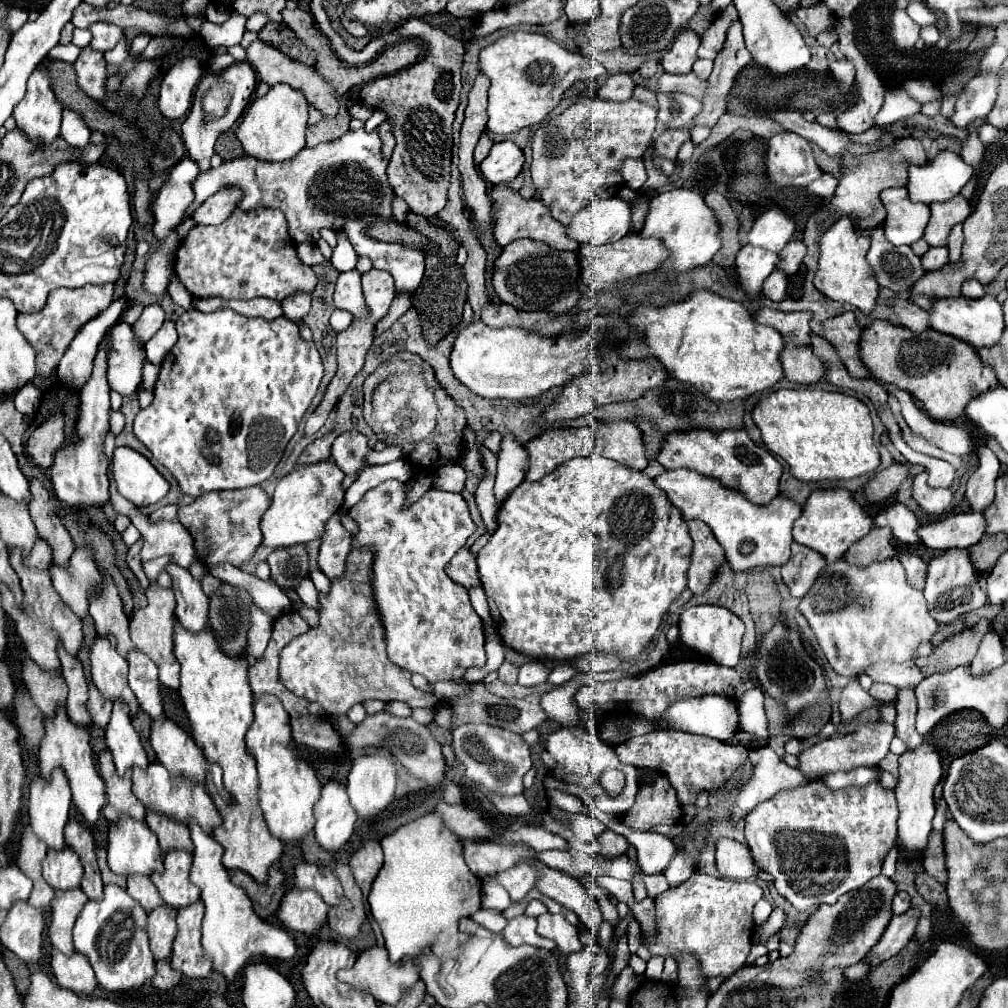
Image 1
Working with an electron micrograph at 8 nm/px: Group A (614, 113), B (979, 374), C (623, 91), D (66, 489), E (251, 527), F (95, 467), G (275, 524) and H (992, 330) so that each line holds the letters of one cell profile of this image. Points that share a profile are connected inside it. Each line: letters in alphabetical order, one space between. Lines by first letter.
A
B
C
D F
E
G
H

